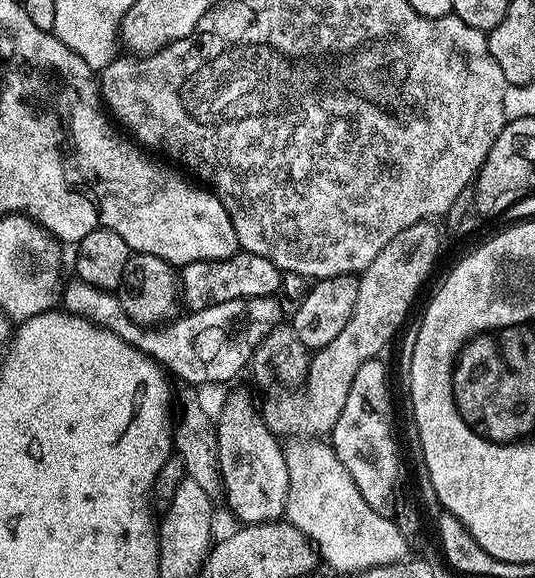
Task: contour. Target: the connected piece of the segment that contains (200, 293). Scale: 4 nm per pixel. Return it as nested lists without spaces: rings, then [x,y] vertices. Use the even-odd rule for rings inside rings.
[[[239,250],[231,259],[216,261],[192,261],[181,264],[178,275],[181,306],[186,306],[187,312],[208,309],[212,305],[220,305],[224,301],[237,299],[255,299],[265,295],[274,297],[281,292],[283,272],[278,270],[268,257],[253,255]]]

